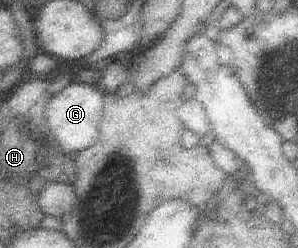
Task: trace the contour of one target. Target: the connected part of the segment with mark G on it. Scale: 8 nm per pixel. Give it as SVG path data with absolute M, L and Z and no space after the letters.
M88 80L79 84L70 81L60 92L51 96L45 111L46 127L60 151L80 153L98 141L103 116L103 96L104 92L98 82Z

